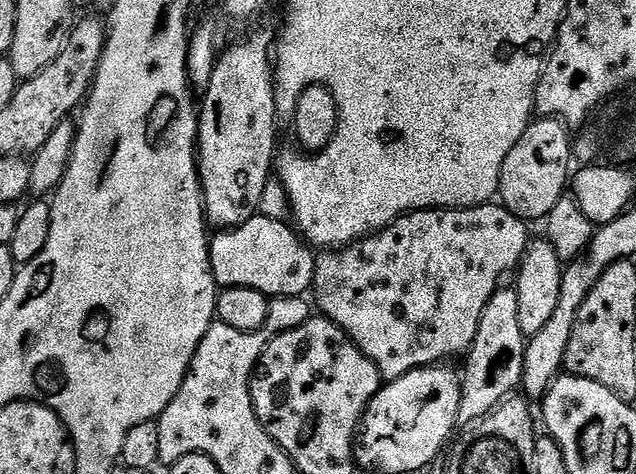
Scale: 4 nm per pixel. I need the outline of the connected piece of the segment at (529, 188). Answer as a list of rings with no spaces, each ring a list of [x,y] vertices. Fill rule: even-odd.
[[[555,117],[533,120],[526,127],[522,139],[518,139],[514,151],[506,155],[506,163],[502,163],[498,201],[521,221],[543,222],[550,211],[554,211],[558,199],[566,196],[567,189],[564,188],[567,185],[569,188],[574,166],[574,137],[568,133],[571,133],[569,126]]]

